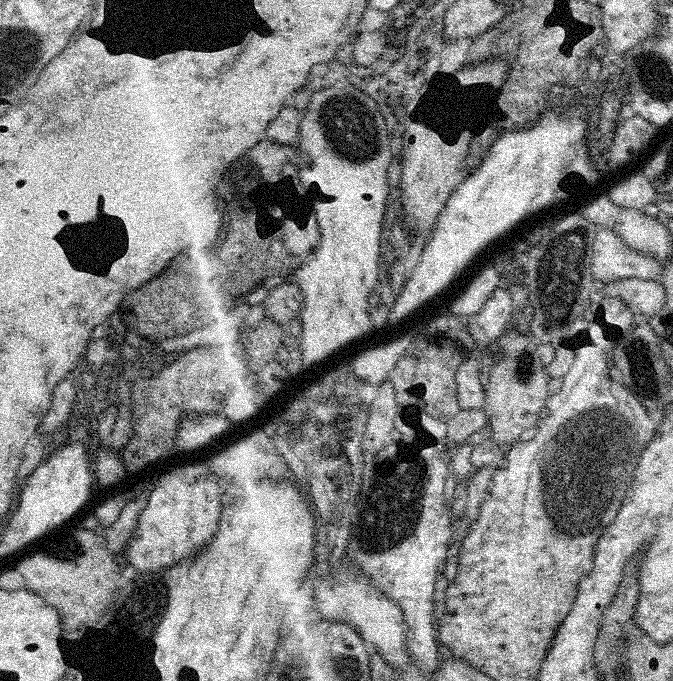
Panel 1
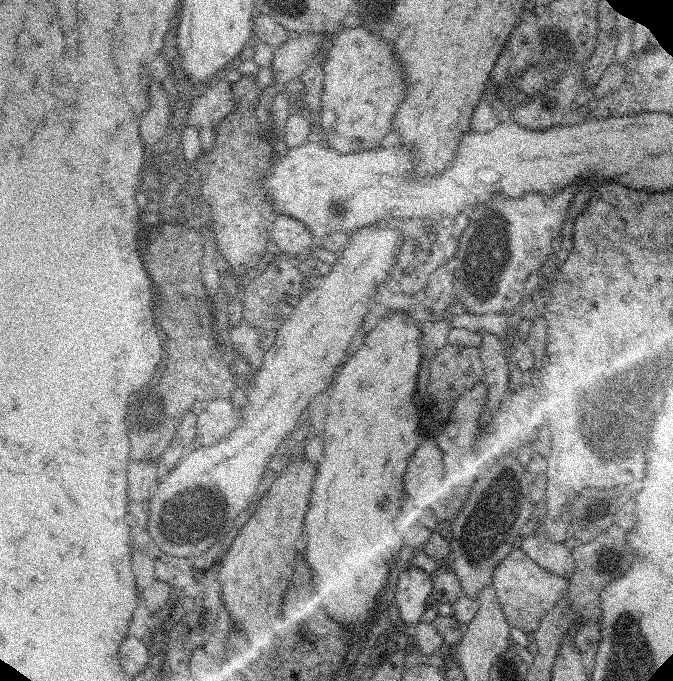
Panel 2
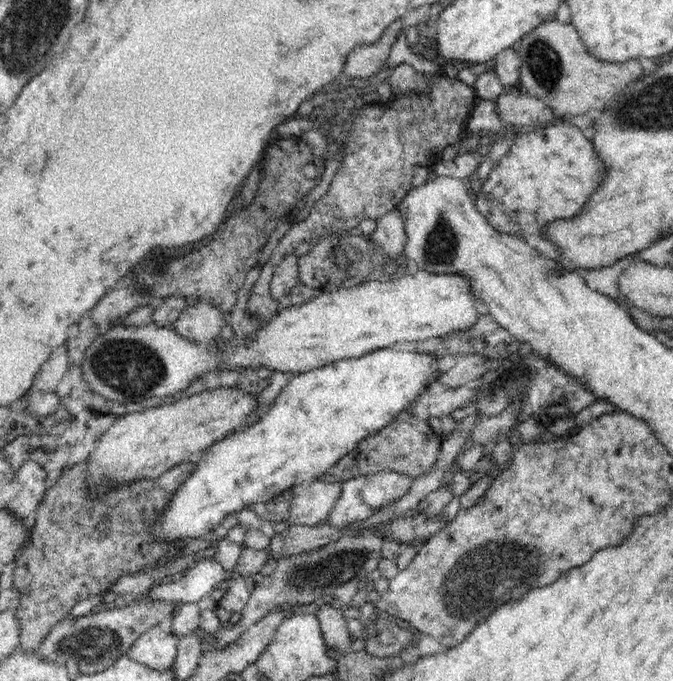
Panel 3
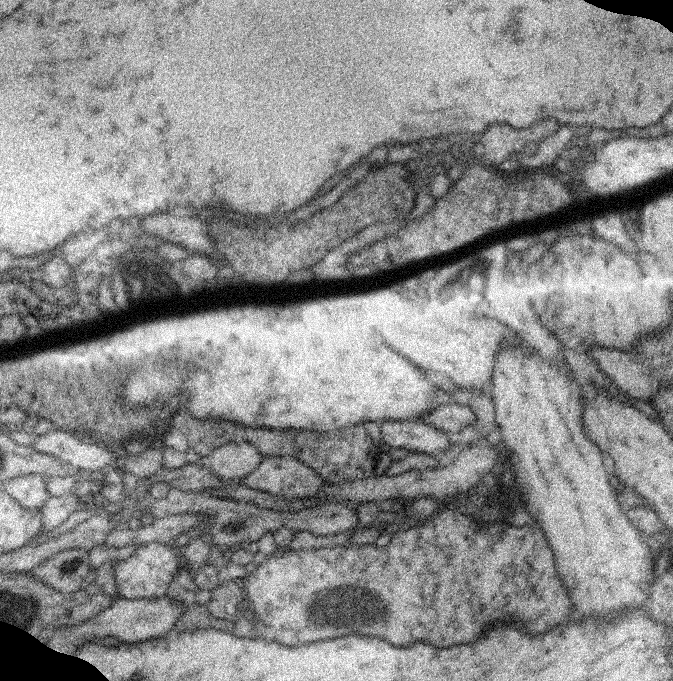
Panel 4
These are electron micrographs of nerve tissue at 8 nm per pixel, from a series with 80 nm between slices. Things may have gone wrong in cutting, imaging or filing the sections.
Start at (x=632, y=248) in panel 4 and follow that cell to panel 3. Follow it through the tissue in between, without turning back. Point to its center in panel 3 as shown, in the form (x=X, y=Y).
(x=518, y=111)

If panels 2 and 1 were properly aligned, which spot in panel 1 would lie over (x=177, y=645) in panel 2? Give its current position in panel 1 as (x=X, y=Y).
(x=418, y=29)

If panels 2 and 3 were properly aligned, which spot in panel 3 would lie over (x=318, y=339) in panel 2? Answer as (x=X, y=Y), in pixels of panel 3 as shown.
(x=331, y=327)

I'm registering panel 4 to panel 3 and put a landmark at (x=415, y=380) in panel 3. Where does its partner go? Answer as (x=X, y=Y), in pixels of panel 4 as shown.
(x=387, y=395)

